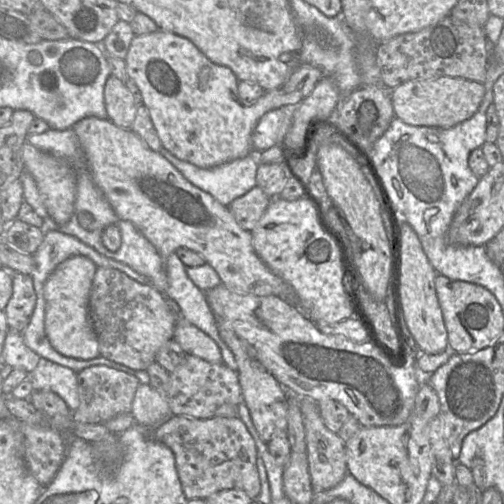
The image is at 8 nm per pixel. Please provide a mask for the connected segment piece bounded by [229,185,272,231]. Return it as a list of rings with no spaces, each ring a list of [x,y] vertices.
[[[256,185],[246,194],[233,200],[229,209],[241,228],[252,231],[271,199],[260,186]]]

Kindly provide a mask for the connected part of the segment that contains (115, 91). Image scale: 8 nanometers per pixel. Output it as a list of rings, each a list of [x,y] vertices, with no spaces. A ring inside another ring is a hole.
[[[114,75],[106,81],[104,102],[108,120],[121,128],[131,128],[139,104],[126,85]]]

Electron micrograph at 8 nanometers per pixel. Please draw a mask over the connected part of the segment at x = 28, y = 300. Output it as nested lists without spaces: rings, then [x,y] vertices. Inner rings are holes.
[[[12,274],[12,296],[4,310],[8,328],[22,333],[28,326],[36,306],[32,275]]]

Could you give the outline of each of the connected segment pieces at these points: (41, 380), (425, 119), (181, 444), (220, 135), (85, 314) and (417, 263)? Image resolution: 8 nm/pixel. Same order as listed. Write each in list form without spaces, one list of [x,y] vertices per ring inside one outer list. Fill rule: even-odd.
[[[43,357],[37,367],[29,373],[34,391],[51,391],[59,395],[71,411],[80,404],[77,373]]]
[[[443,76],[427,80],[410,80],[391,90],[395,117],[413,126],[451,128],[470,119],[485,95],[482,83],[461,77]]]
[[[173,415],[151,433],[152,438],[172,450],[182,490],[188,500],[206,500],[212,494],[228,489],[243,490],[252,500],[259,496],[261,482],[257,447],[246,425],[238,417],[196,419]]]
[[[161,29],[134,36],[125,63],[127,75],[141,92],[142,105],[149,111],[162,147],[176,158],[204,169],[250,154],[253,151],[251,135],[258,120],[271,109],[298,105],[323,78],[319,68],[309,64],[299,65],[284,85],[266,91],[254,104],[244,105],[238,95],[239,80],[230,68],[210,61],[189,39]]]
[[[72,256],[58,265],[44,285],[45,333],[61,355],[90,360],[100,356],[99,343],[89,318],[89,299],[97,266],[85,256]]]
[[[401,220],[400,301],[410,339],[416,349],[439,354],[448,348],[447,331],[435,290],[437,272],[430,264],[417,234]]]

